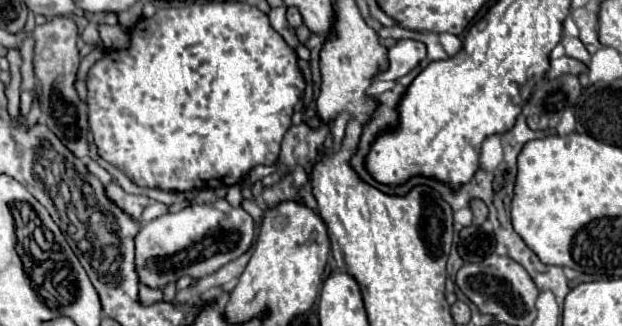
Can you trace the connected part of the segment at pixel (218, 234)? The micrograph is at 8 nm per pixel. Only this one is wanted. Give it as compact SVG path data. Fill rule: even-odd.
M227 200L187 206L177 214L163 214L145 224L135 236L135 268L139 284L163 290L169 282L175 282L175 278L181 276L203 278L205 274L213 274L227 262L241 256L251 246L251 240L253 240L253 218L243 208L233 208Z

